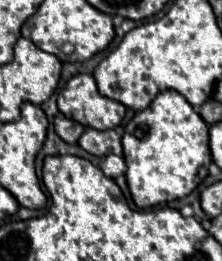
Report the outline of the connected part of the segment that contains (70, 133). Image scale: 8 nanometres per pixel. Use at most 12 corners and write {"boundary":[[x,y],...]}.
{"boundary":[[57,114],[55,132],[67,144],[77,144],[85,126]]}

